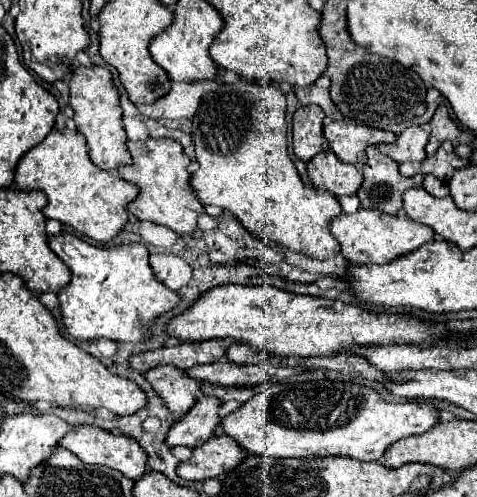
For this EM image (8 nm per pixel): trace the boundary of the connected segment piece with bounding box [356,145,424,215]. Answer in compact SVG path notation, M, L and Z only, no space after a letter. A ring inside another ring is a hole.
M376 145L366 147L366 165L362 167L364 181L358 189L358 199L364 209L378 209L388 215L398 215L402 209L402 193L412 187L422 187L424 175L402 177L398 163L382 155Z

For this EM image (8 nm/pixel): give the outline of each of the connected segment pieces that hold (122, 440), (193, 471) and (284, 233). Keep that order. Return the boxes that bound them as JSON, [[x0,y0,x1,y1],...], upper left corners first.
[[62,425,148,481],[178,435,246,481],[190,79,342,259]]

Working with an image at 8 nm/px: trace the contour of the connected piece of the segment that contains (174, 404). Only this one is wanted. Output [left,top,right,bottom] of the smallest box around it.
[144,365,202,417]

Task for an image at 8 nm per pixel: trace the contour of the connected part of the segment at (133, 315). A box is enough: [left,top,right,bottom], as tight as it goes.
[50,233,180,343]

